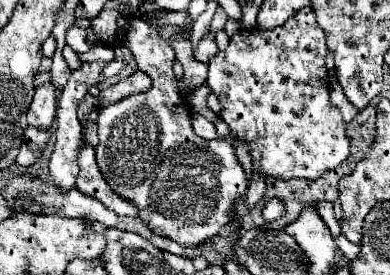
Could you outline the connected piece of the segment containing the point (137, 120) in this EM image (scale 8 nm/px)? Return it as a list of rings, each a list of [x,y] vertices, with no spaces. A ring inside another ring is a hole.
[[[134,17],[132,27],[126,33],[126,45],[135,57],[138,70],[150,73],[152,87],[146,93],[126,97],[114,105],[100,109],[100,143],[96,147],[96,161],[100,173],[104,175],[110,189],[118,193],[118,197],[132,201],[138,207],[138,217],[146,221],[146,225],[154,233],[168,237],[182,247],[198,247],[208,239],[216,237],[220,229],[230,221],[230,209],[234,207],[238,197],[246,193],[246,173],[238,163],[230,141],[206,141],[192,131],[190,109],[186,105],[186,99],[176,89],[176,75],[172,71],[172,63],[176,57],[170,43],[158,35],[158,29]]]

